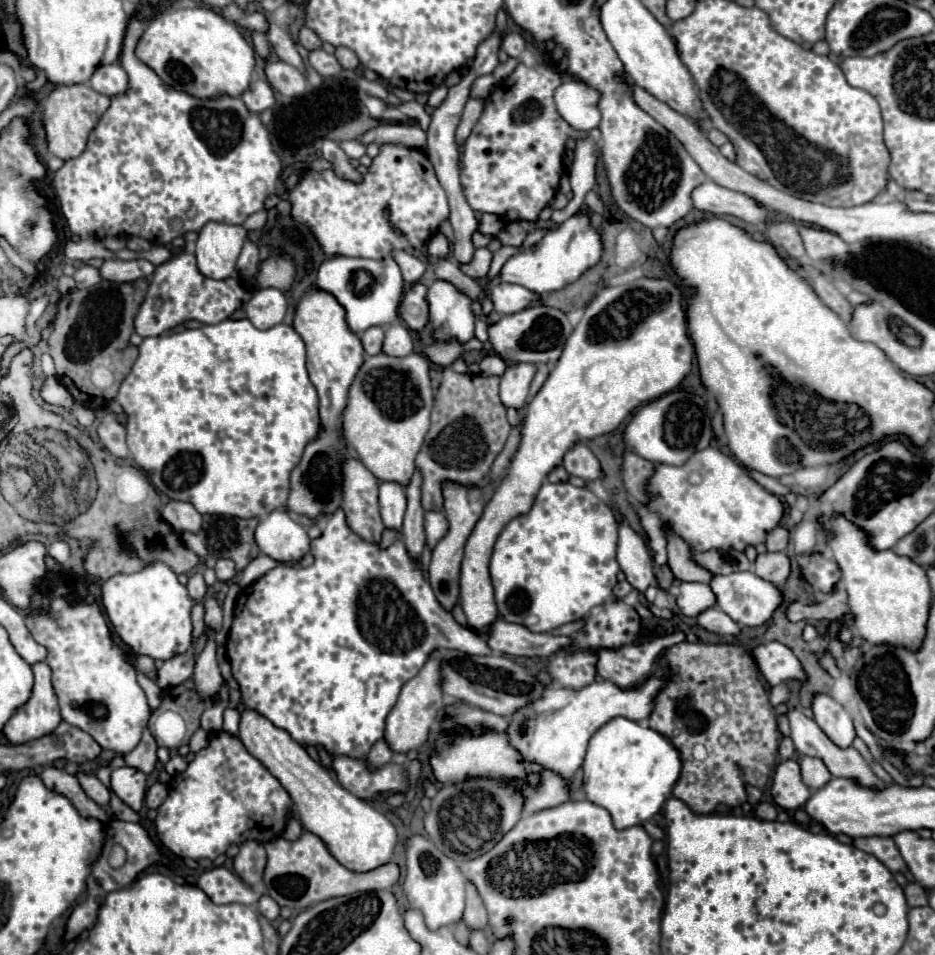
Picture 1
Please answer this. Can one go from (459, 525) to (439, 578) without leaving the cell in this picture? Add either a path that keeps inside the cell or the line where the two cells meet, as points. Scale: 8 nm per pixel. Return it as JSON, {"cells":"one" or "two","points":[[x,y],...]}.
{"cells":"one","points":[[447,552]]}

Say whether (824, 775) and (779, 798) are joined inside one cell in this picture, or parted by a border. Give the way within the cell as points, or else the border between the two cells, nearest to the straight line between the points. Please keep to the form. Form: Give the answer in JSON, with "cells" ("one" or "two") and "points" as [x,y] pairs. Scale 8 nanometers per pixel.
{"cells":"two","points":[[798,758],[802,780],[804,781],[804,784],[806,784],[806,786],[808,786],[809,789],[811,789],[812,792]]}

